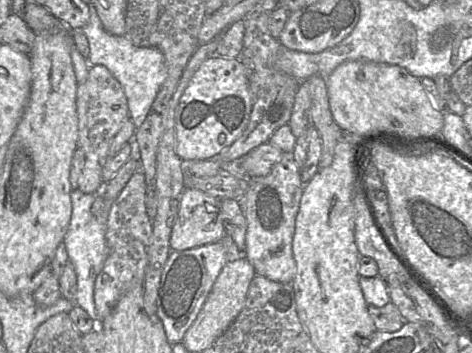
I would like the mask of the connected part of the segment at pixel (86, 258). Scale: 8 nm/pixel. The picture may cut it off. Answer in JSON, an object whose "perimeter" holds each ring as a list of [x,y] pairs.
{"perimeter":[[[78,188],[71,190],[72,212],[63,244],[77,276],[75,304],[84,309],[90,318],[98,324],[94,302],[94,286],[96,277],[101,272],[107,258],[107,246],[105,241],[106,223],[100,223],[91,213],[91,206],[96,196],[97,194],[83,193]]]}

